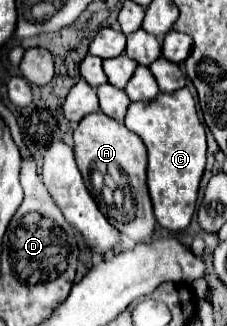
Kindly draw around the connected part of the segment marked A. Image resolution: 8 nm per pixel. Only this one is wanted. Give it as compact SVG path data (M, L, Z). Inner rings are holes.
M103 112L89 114L85 116L77 130L73 132L75 138L75 160L77 166L83 174L83 180L91 192L91 196L97 200L99 210L107 216L107 220L125 236L129 236L135 242L151 240L153 228L155 228L155 216L153 216L153 206L151 198L147 192L147 182L145 182L145 170L147 170L147 150L145 144L137 134L125 128L125 124L111 120L109 116L103 116ZM93 174L101 174L105 186L105 178L111 176L115 182L113 196L101 196L97 192L101 186L93 184Z

